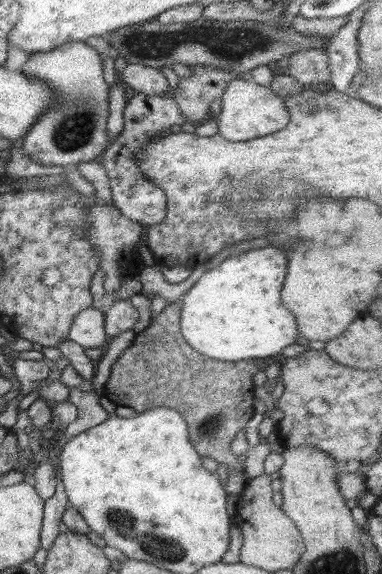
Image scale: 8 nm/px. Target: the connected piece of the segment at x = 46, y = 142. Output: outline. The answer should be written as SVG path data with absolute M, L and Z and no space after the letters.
M69 41L59 45L57 49L49 51L37 51L31 53L26 63L21 67L21 72L27 76L41 78L44 83L53 87L60 95L60 105L44 114L38 123L23 137L23 151L33 163L49 166L51 171L57 171L62 167L73 167L81 163L93 161L102 155L108 148L111 139L106 131L106 122L109 113L108 93L109 87L103 77L103 61L99 59L97 51L83 41Z

